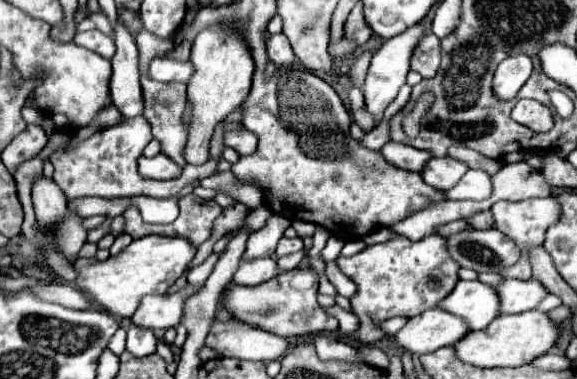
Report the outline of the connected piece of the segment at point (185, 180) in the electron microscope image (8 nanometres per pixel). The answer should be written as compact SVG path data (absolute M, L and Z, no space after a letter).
M122 116L122 120L118 124L104 128L82 142L68 142L68 144L60 146L58 150L54 150L50 156L50 162L54 166L54 182L62 188L68 202L72 202L76 198L84 198L84 196L132 198L132 196L142 194L142 196L168 198L168 196L178 194L186 184L200 182L200 180L212 176L216 170L218 162L208 160L202 166L188 164L182 170L182 176L176 180L156 182L156 180L144 178L138 172L138 158L150 140L152 140L152 132L150 132L150 124L144 116L136 116L136 118Z

